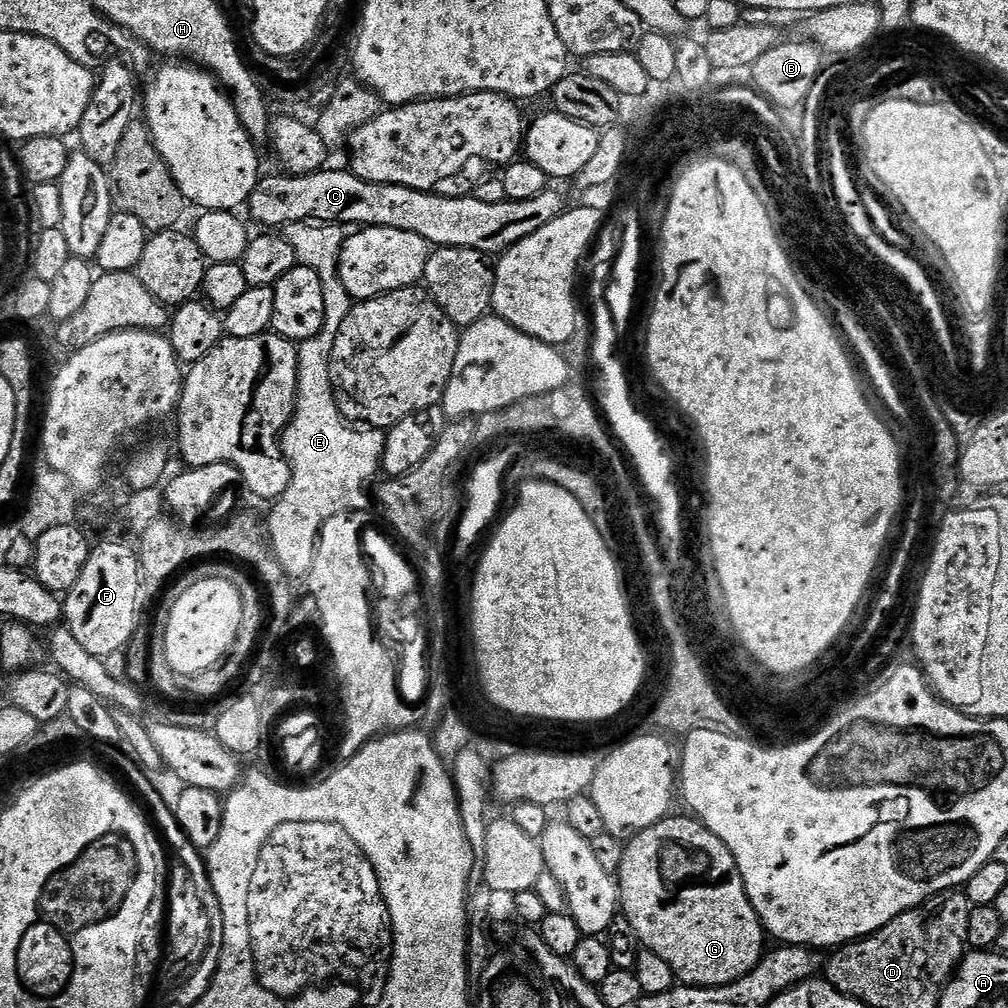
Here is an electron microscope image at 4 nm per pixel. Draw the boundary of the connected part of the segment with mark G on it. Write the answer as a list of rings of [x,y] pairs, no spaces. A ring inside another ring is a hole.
[[[669,814],[654,826],[637,832],[635,836],[624,844],[624,853],[622,854],[622,862],[618,873],[619,911],[622,913],[623,919],[628,921],[632,928],[632,935],[636,937],[637,941],[647,951],[658,954],[658,958],[664,959],[666,966],[670,966],[670,970],[674,970],[676,979],[681,985],[690,988],[720,988],[723,984],[732,984],[735,980],[741,980],[748,972],[755,970],[766,952],[766,947],[764,948],[766,933],[764,927],[760,925],[760,919],[750,902],[750,898],[746,894],[744,883],[742,882],[742,874],[734,862],[734,854],[730,854],[730,850],[726,850],[722,838],[714,835],[706,825],[700,823],[699,820],[691,815],[683,815],[675,816],[675,814]]]

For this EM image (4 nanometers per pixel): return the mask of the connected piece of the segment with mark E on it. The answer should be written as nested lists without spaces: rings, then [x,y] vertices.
[[[289,224],[283,229],[282,234],[290,246],[294,246],[294,254],[297,261],[303,267],[314,270],[318,278],[322,278],[322,295],[326,301],[326,314],[322,330],[312,340],[305,340],[296,349],[298,354],[298,386],[296,387],[296,409],[292,412],[292,420],[282,433],[282,447],[284,458],[292,467],[290,486],[271,505],[268,512],[268,524],[266,520],[266,536],[270,541],[272,553],[283,566],[284,573],[289,578],[307,577],[312,569],[316,544],[320,540],[322,526],[334,514],[343,512],[362,512],[370,504],[370,485],[377,479],[382,465],[380,459],[384,453],[385,433],[378,428],[357,426],[351,423],[340,413],[334,398],[334,390],[330,382],[330,362],[334,350],[334,338],[346,318],[350,314],[354,303],[352,295],[342,286],[340,277],[340,247],[344,245],[346,236],[336,226],[305,226],[304,224]]]

